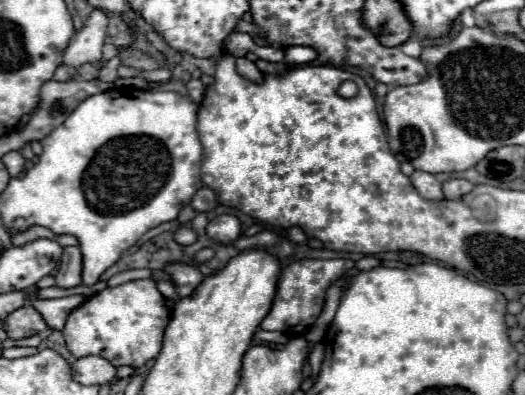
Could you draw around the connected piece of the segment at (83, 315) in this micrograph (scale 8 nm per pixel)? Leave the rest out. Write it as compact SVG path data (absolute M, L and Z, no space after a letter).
M146 278L126 282L116 288L104 288L102 292L94 294L72 310L62 334L68 350L76 358L94 354L110 360L114 366L126 364L140 368L148 360L158 356L168 322L170 310L166 306L166 300L158 292L156 282Z

